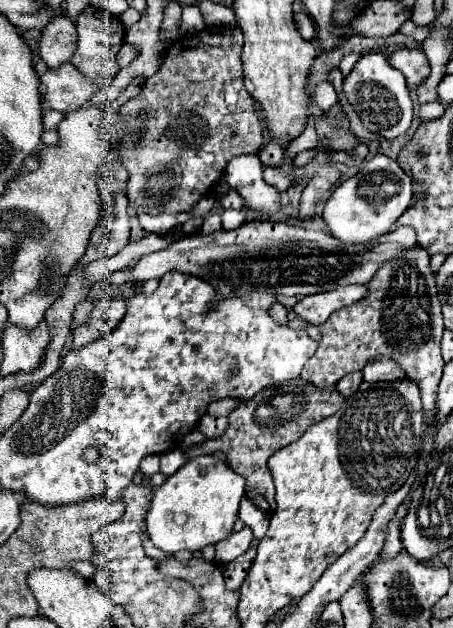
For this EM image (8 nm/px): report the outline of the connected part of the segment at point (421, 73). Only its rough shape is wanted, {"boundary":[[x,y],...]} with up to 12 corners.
{"boundary":[[399,48],[389,64],[403,72],[407,86],[429,76],[421,50]]}

